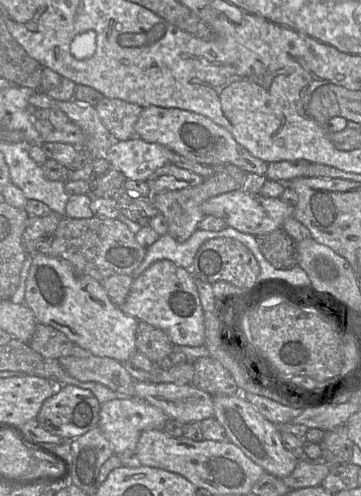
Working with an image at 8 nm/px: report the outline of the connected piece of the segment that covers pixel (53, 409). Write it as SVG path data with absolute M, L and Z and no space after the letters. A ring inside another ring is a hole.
M59 385L55 393L44 401L36 420L51 434L64 440L74 440L98 426L100 407L90 390L74 385Z

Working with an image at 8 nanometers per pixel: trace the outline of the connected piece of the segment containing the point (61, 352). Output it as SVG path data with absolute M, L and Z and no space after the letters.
M37 323L28 345L44 359L59 359L71 356L75 346L64 333L41 323Z

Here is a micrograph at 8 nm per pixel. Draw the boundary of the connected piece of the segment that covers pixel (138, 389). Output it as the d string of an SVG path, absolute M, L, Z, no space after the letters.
M136 381L134 395L160 408L168 418L184 424L201 422L214 416L213 396L192 383L176 385Z

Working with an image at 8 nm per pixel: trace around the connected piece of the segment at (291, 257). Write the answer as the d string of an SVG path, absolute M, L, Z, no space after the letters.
M283 229L255 237L264 258L277 269L291 269L298 265L296 241Z

